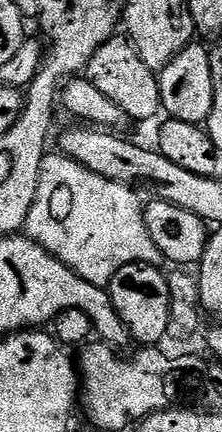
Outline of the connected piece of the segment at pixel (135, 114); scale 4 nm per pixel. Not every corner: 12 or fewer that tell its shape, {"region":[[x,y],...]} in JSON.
{"region":[[131,41],[94,51],[87,80],[133,122],[161,116],[160,78]]}

